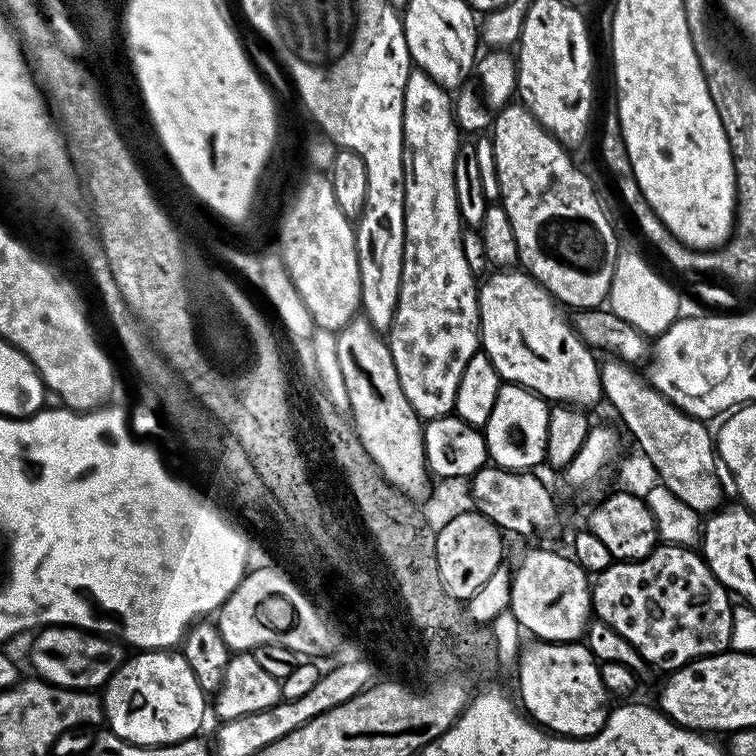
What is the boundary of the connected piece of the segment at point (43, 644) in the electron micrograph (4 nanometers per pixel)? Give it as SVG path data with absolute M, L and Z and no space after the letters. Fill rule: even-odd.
M44 626L33 636L36 636L32 640L32 668L36 671L33 673L59 688L103 689L122 660L119 643L107 636L86 632L82 628Z

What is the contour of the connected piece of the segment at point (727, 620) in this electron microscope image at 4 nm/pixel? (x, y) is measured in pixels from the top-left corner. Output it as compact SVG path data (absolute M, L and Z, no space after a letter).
M685 546L681 552L659 552L657 548L653 550L646 558L641 560L630 560L627 562L613 562L606 569L606 571L599 573L595 577L596 585L591 585L590 600L592 596L592 608L596 611L595 619L603 621L613 629L633 649L640 651L640 656L644 660L664 660L668 659L668 668L675 670L682 664L687 664L697 657L712 656L716 652L725 651L726 646L732 644L732 613L734 611L734 604L728 601L730 592L723 585L720 580L711 572L710 566L707 564L703 555L699 551L692 552L692 548Z

